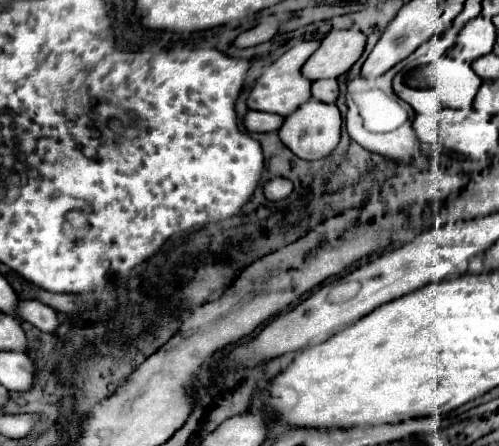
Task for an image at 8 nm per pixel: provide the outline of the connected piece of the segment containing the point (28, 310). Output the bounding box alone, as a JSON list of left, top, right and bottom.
[20,300,60,332]

